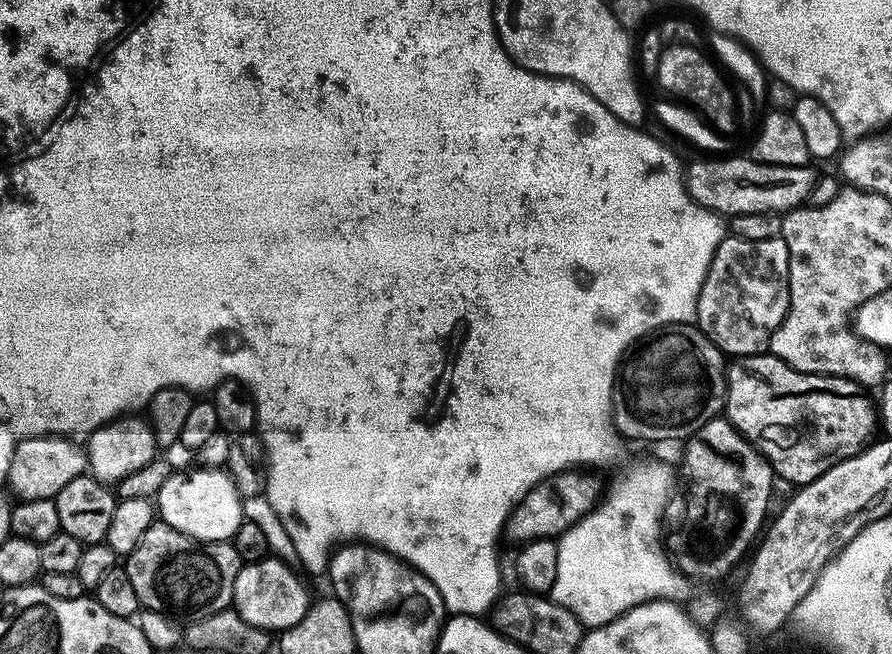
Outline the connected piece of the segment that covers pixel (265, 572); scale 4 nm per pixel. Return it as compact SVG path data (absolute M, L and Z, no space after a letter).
M265 558L244 564L234 582L231 607L252 626L283 630L302 622L310 603L304 584L292 573L293 565L279 558Z

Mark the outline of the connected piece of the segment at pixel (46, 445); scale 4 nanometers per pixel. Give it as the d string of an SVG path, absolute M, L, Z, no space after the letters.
M31 436L28 440L21 440L12 449L12 461L10 462L10 470L8 471L7 485L11 491L15 493L20 500L50 500L55 498L56 495L62 490L62 486L66 486L66 482L74 482L74 478L85 475L89 471L88 466L88 453L83 447L80 448L75 444L75 439L65 438L62 436Z

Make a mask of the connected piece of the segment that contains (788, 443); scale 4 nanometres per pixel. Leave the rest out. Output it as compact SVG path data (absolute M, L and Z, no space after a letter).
M771 354L741 356L733 359L726 368L724 381L724 412L737 432L768 459L777 477L789 480L792 486L814 482L838 462L856 456L869 443L868 435L874 424L874 406L864 397L859 384L841 376L806 374L791 368Z

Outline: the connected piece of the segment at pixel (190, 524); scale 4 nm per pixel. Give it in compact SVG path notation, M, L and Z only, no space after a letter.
M195 466L189 472L173 471L170 478L162 486L162 490L154 497L158 505L158 516L163 523L174 526L182 534L192 536L196 540L226 540L231 541L236 535L238 526L245 519L244 506L239 489L236 488L235 481L228 475L227 471L219 468L205 468Z

